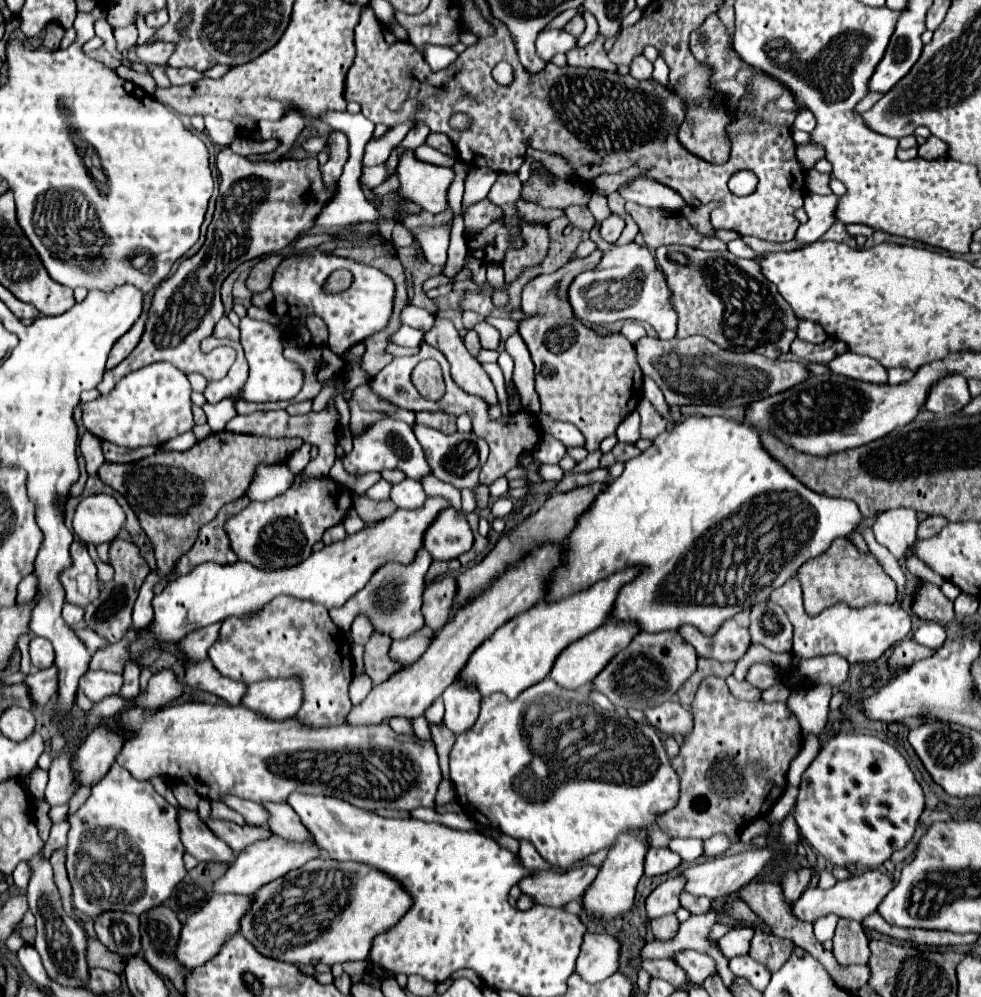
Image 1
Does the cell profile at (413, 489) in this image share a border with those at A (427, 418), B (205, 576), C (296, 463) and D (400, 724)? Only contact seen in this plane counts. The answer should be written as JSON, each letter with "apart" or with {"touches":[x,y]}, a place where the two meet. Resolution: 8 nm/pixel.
{"A":"apart","B":{"touches":[413,509]},"C":"apart","D":"apart"}

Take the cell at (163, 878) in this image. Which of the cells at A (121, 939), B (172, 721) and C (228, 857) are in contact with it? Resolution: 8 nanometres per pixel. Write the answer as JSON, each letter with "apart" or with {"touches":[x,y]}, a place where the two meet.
{"A":{"touches":[117,911]},"B":{"touches":[130,772]},"C":{"touches":[179,833]}}

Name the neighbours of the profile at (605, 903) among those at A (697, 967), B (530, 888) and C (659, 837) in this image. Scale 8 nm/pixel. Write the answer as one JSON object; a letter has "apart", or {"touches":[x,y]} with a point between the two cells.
{"A":"apart","B":{"touches":[590,884]},"C":{"touches":[649,838]}}

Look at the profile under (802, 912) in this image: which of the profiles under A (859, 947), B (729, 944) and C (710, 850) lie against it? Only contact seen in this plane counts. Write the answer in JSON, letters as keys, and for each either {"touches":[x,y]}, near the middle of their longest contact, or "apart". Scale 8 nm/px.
{"A":{"touches":[850,919]},"B":"apart","C":"apart"}

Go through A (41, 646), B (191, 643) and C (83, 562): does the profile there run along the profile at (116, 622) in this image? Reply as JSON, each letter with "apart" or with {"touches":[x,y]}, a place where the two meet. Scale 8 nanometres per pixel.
{"A":"apart","B":"apart","C":{"touches":[92,600]}}

